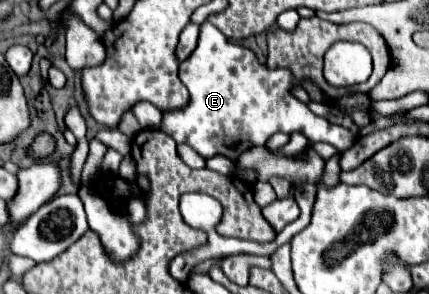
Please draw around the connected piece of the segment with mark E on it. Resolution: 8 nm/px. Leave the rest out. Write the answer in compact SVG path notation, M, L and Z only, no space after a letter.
M210 22L200 24L198 46L190 58L180 64L178 76L188 88L188 106L162 112L160 128L178 144L192 146L204 158L224 154L236 160L246 148L264 146L276 132L302 132L310 142L328 142L338 152L348 150L354 142L354 134L348 128L312 114L306 104L290 94L290 86L296 82L290 70L268 70L256 60L252 50L224 38Z

